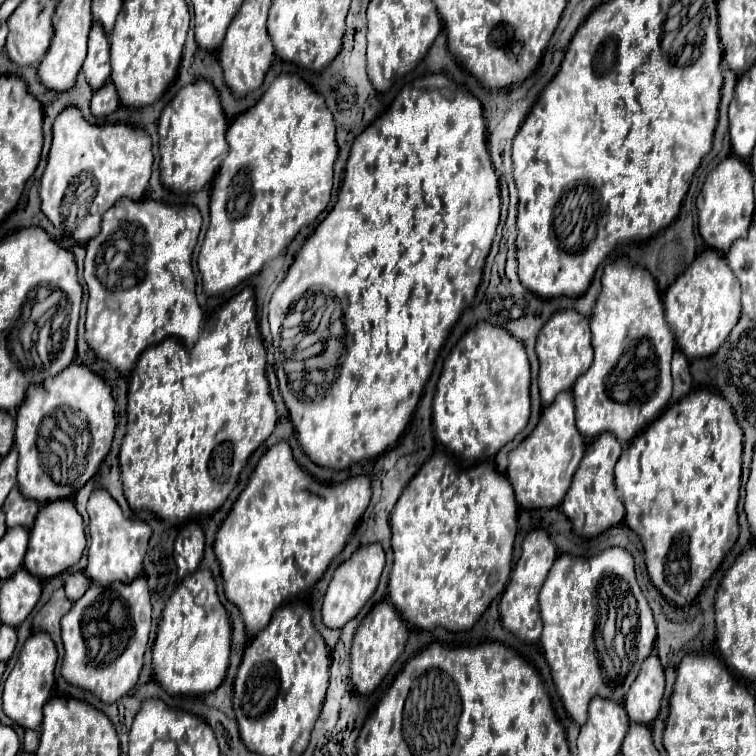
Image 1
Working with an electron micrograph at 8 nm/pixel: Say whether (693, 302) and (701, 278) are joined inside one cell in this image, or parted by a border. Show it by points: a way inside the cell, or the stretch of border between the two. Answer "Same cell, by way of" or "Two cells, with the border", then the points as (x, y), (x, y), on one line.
Same cell, by way of (695, 290)

